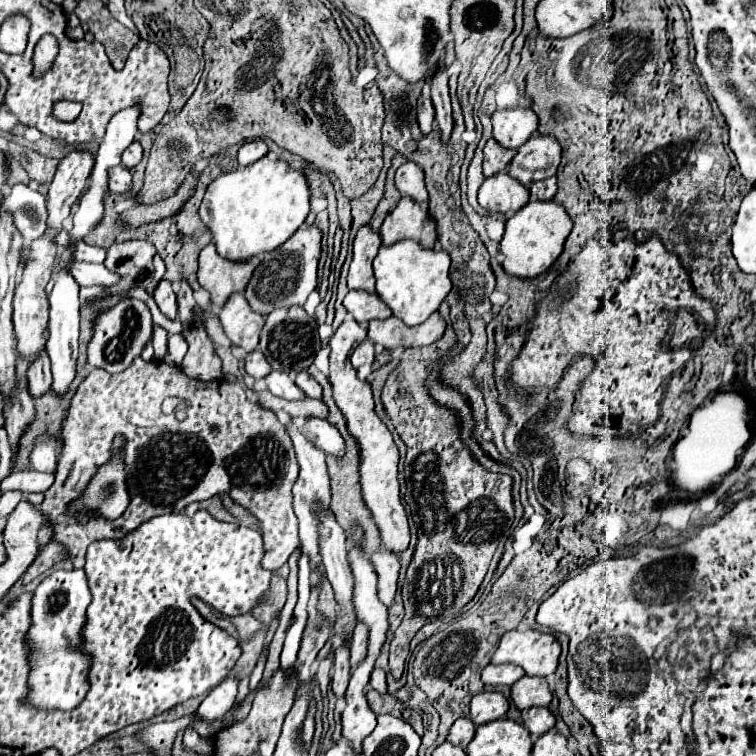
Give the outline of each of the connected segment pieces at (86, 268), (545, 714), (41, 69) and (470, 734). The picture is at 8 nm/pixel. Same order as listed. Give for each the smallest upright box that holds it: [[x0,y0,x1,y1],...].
[[72,262,120,286],[522,708,554,740],[32,34,58,78],[448,718,474,750]]

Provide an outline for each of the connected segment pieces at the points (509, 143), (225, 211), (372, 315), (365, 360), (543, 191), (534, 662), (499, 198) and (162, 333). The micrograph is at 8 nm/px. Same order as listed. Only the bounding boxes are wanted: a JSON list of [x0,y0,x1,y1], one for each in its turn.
[[492,108,538,148],[200,156,308,260],[344,292,392,326],[352,340,374,368],[528,178,556,200],[492,630,560,676],[478,172,528,214],[152,324,168,360]]

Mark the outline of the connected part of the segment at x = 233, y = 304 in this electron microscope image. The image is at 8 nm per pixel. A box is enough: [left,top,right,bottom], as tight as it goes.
[220,294,264,352]

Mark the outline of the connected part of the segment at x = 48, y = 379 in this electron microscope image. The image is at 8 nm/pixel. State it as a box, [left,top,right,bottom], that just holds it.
[28,348,52,398]

